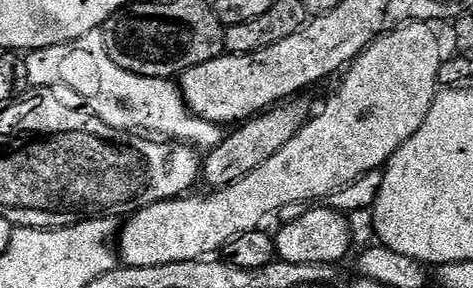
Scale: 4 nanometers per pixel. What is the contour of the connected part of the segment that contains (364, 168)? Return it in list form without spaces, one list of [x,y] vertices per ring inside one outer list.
[[[408,22],[369,44],[369,48],[361,51],[354,62],[346,67],[345,73],[338,79],[339,87],[332,92],[323,111],[320,114],[318,111],[308,120],[297,136],[293,136],[293,140],[289,140],[289,144],[277,152],[277,156],[269,156],[269,160],[265,160],[261,168],[253,168],[249,176],[228,186],[212,189],[207,192],[211,194],[204,198],[170,198],[130,215],[117,234],[117,254],[122,265],[153,268],[153,264],[177,264],[181,260],[218,255],[225,243],[245,232],[260,229],[263,221],[275,216],[285,204],[298,201],[318,203],[337,193],[345,184],[357,180],[357,176],[382,170],[393,152],[397,152],[397,148],[401,148],[401,144],[405,144],[405,140],[409,140],[409,136],[413,136],[413,132],[425,124],[425,116],[429,116],[429,108],[439,86],[439,66],[445,60],[445,54],[439,51],[439,38],[435,30],[434,25],[426,22]]]

